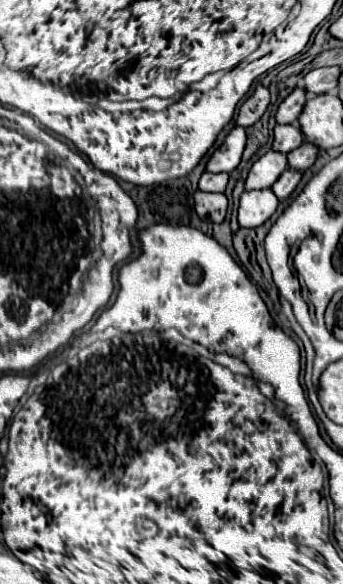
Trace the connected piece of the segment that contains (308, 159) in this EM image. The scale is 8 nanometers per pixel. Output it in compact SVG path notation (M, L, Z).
M303 141L301 147L297 147L297 149L293 149L293 151L287 153L289 167L291 167L291 169L299 169L299 171L309 169L309 167L315 163L317 153L319 153L319 149L317 149L313 143Z

